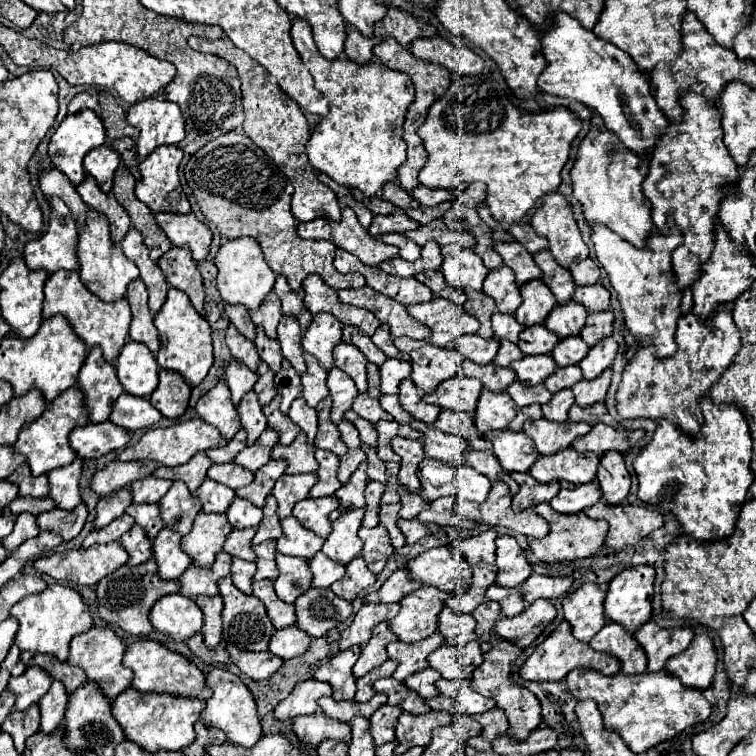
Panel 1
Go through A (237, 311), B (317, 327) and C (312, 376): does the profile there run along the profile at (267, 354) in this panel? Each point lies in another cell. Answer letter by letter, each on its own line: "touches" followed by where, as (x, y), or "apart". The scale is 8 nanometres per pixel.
A: touches (255, 333)
B: apart
C: apart

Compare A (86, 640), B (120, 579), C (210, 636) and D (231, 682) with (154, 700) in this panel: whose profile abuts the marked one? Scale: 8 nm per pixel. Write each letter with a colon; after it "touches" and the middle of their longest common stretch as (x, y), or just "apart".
A: touches (121, 692)
B: apart
C: apart
D: touches (201, 711)

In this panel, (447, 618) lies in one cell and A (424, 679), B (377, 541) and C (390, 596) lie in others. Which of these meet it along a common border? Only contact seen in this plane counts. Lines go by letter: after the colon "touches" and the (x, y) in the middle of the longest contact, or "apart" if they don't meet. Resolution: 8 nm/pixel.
A: apart
B: apart
C: apart

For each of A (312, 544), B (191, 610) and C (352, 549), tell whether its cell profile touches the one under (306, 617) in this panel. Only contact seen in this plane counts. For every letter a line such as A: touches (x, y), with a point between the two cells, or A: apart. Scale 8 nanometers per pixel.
A: apart
B: apart
C: apart

